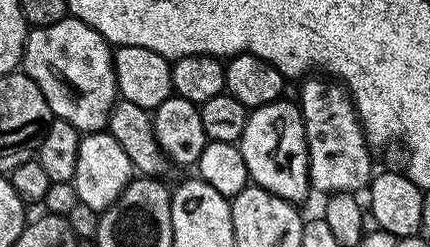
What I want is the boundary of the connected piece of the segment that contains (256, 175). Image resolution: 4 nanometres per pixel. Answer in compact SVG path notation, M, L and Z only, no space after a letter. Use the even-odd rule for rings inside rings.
M282 98L267 106L252 109L247 126L241 135L239 147L243 154L243 162L247 162L249 179L256 187L290 202L298 202L297 200L310 194L308 144L304 132L304 119L301 116L300 107L294 101L292 104L288 98Z

